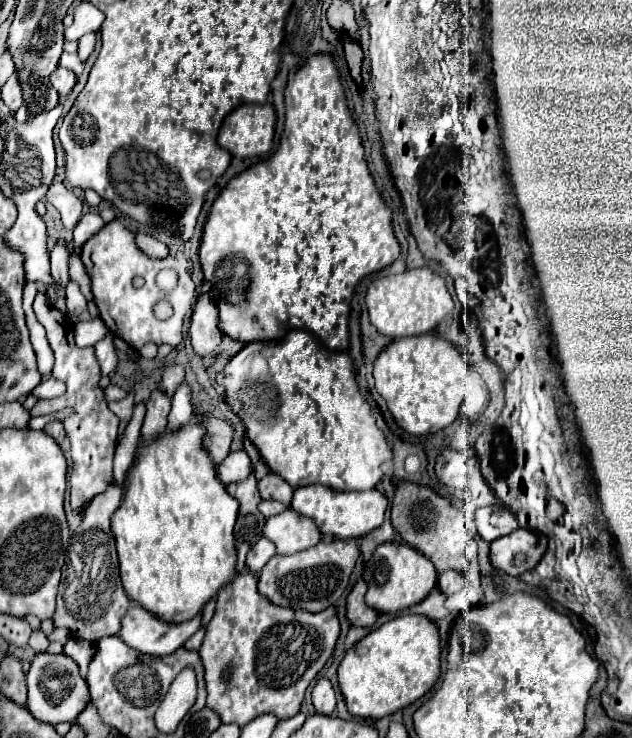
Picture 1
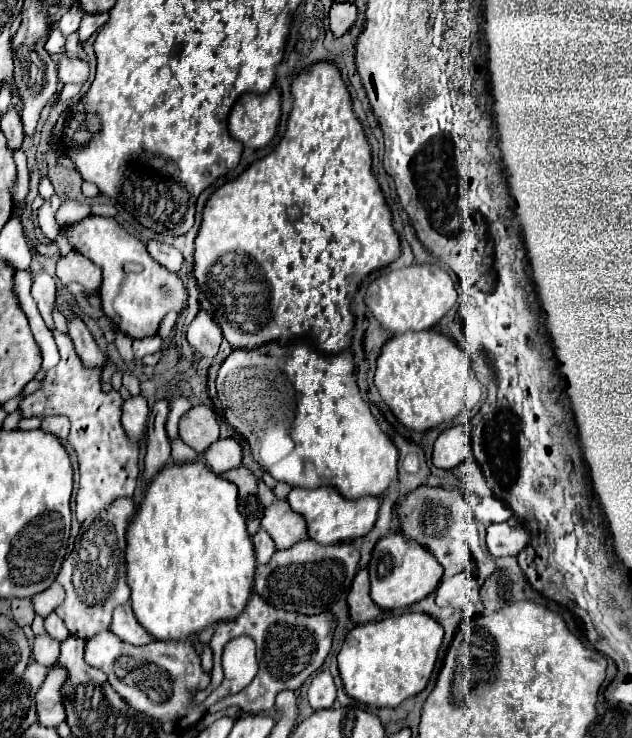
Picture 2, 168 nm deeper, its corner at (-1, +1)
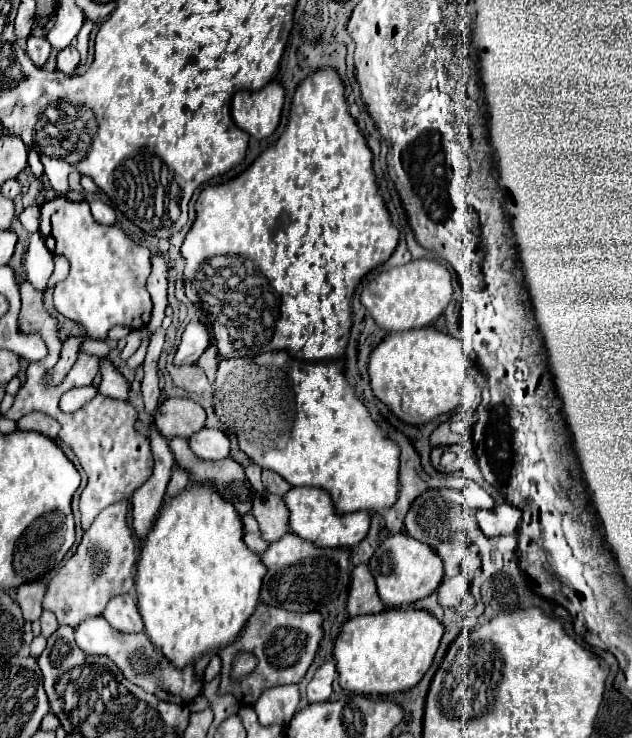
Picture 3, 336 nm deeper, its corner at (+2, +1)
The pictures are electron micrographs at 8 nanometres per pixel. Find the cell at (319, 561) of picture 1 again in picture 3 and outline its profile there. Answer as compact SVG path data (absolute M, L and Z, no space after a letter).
M285 534L281 540L269 544L265 554L261 554L261 560L267 568L261 586L261 600L269 606L291 612L313 612L323 604L331 604L349 588L351 552L347 548L319 548L297 534Z

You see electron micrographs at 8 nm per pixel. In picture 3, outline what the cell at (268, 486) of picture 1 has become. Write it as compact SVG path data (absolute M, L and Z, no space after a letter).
M263 470L263 484L265 484L265 488L267 488L269 492L279 494L279 496L285 496L287 490L291 488L279 474L275 474L275 472L267 472L267 470Z

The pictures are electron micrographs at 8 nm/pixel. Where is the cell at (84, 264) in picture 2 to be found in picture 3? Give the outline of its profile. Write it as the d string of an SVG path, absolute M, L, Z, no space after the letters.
M35 232L31 236L31 242L27 248L27 258L25 258L25 270L27 270L27 280L37 290L45 290L47 280L53 274L53 258L39 232Z

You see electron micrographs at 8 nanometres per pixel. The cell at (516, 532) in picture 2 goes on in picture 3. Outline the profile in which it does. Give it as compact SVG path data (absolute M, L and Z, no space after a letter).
M501 504L493 510L479 510L477 512L477 522L487 538L515 534L519 520L521 520L521 510L517 510L511 504Z

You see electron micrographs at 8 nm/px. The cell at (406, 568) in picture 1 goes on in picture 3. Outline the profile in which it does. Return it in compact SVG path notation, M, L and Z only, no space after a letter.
M405 532L389 534L375 554L369 560L371 574L377 582L379 598L389 608L399 608L403 604L413 604L437 590L443 578L443 562L441 558L425 544L409 538Z

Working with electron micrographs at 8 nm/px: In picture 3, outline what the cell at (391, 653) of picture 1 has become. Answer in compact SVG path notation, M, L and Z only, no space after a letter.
M387 610L361 618L349 618L335 640L339 684L355 694L389 696L411 690L429 670L443 638L443 624L425 610Z

